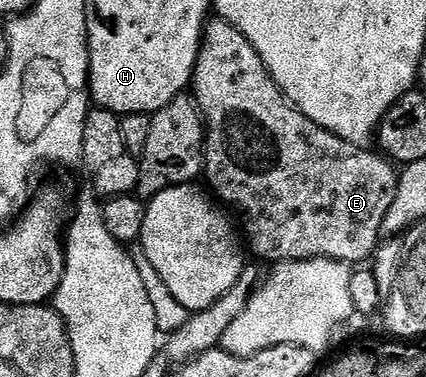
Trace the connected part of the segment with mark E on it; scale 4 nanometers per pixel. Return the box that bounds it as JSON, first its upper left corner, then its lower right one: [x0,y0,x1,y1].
[192,18,399,266]

